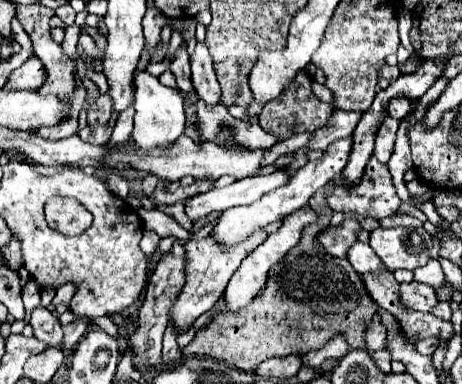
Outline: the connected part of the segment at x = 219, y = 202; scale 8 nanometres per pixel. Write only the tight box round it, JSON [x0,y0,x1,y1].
[185,169,291,221]

